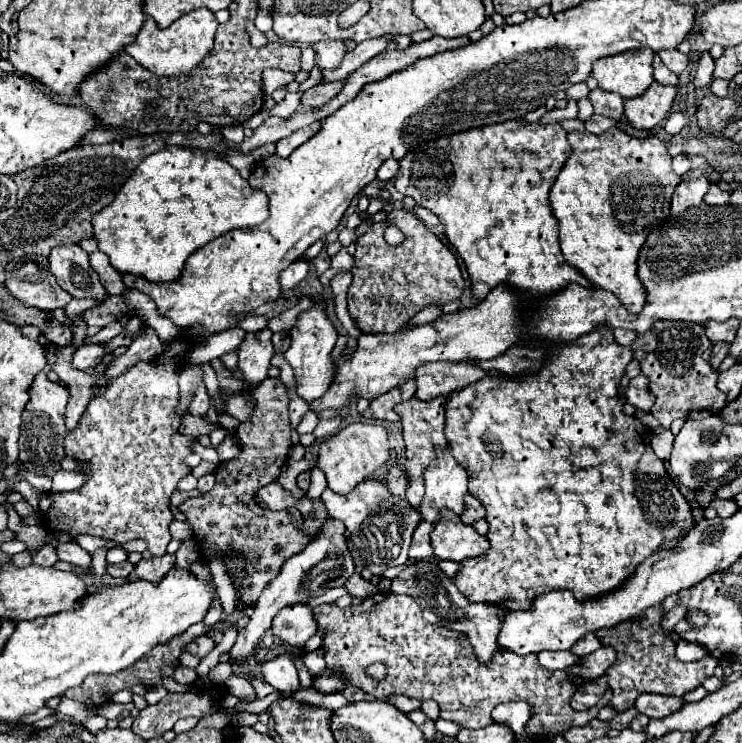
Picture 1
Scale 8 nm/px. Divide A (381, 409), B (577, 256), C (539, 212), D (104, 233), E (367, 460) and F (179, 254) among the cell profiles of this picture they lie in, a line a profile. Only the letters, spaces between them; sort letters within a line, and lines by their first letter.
A
B
C
D F
E

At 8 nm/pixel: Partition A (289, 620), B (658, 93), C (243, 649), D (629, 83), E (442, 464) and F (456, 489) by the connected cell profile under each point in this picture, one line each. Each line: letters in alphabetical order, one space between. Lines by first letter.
A
B
C
D
E F

